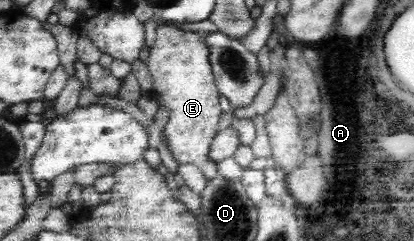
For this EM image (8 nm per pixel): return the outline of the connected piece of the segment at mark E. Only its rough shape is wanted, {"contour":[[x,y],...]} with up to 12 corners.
{"contour":[[156,18],[146,65],[167,145],[207,180],[222,110],[206,32]]}

